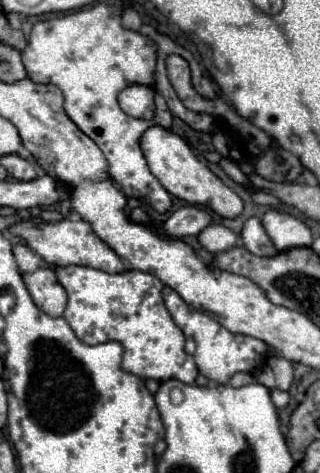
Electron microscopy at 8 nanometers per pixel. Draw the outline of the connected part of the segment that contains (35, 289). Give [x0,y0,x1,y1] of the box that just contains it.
[24,269,68,317]

